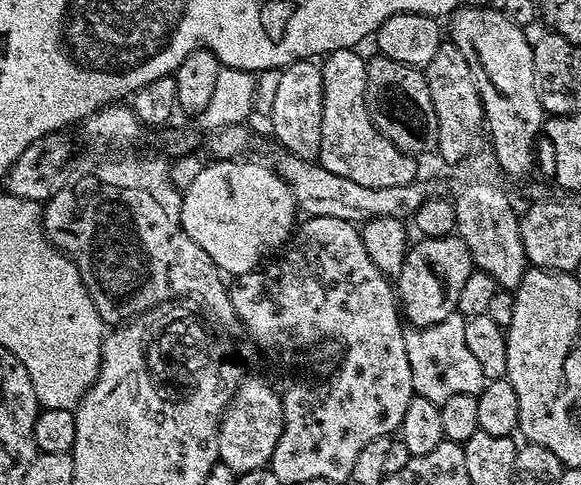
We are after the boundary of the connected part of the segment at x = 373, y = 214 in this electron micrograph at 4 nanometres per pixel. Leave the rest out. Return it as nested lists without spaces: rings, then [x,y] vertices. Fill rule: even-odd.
[[[280,151],[278,155],[278,171],[293,194],[296,209],[304,217],[341,218],[356,226],[382,216],[392,216],[403,220],[414,217],[421,202],[425,202],[433,192],[433,188],[422,182],[405,186],[381,186],[380,188],[360,186],[349,178],[341,178],[337,174],[325,170],[318,162],[297,158],[292,152]]]

